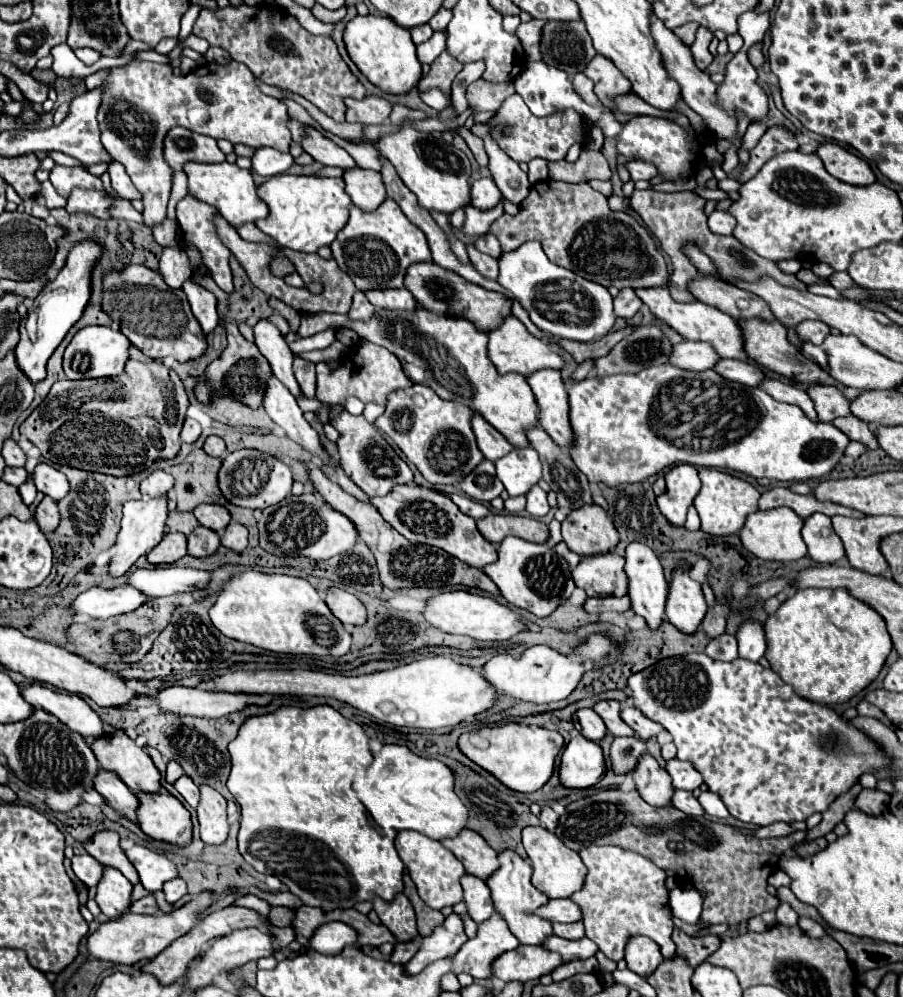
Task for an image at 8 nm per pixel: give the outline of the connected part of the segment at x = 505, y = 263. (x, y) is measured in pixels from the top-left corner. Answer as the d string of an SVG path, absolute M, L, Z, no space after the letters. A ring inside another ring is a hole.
M527 241L515 251L503 253L499 259L499 277L497 283L505 287L509 293L519 299L523 309L529 313L531 321L545 333L561 339L573 339L573 341L597 341L603 335L609 333L609 329L615 323L613 313L613 297L609 291L593 281L587 281L579 275L575 275L569 269L563 269L555 263L551 263L537 241ZM561 279L569 279L573 285L569 291L545 291L545 287L551 289L551 285L559 283Z

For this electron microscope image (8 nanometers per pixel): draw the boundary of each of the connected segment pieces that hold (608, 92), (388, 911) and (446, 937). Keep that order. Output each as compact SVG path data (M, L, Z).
M595 55L591 63L587 63L583 71L589 79L595 81L595 93L601 97L601 101L607 101L609 97L617 93L629 93L631 83L621 75L621 71L611 63L611 59L603 55Z
M403 893L395 895L395 899L391 903L387 903L375 895L373 909L377 911L381 923L387 925L391 933L395 933L397 941L409 941L409 939L417 937L417 917L411 907L411 901Z
M451 913L435 931L423 939L415 957L405 965L409 975L421 973L429 963L449 957L463 945L463 919L457 913Z

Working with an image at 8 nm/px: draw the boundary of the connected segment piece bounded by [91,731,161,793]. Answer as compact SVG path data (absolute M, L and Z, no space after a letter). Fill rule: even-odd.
M123 731L107 735L91 745L101 769L115 773L131 791L159 793L159 771L151 757Z

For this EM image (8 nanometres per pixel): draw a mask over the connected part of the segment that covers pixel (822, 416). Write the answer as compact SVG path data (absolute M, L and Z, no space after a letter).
M811 385L807 389L811 401L815 403L815 411L819 421L833 421L835 417L849 415L849 399L833 385Z

